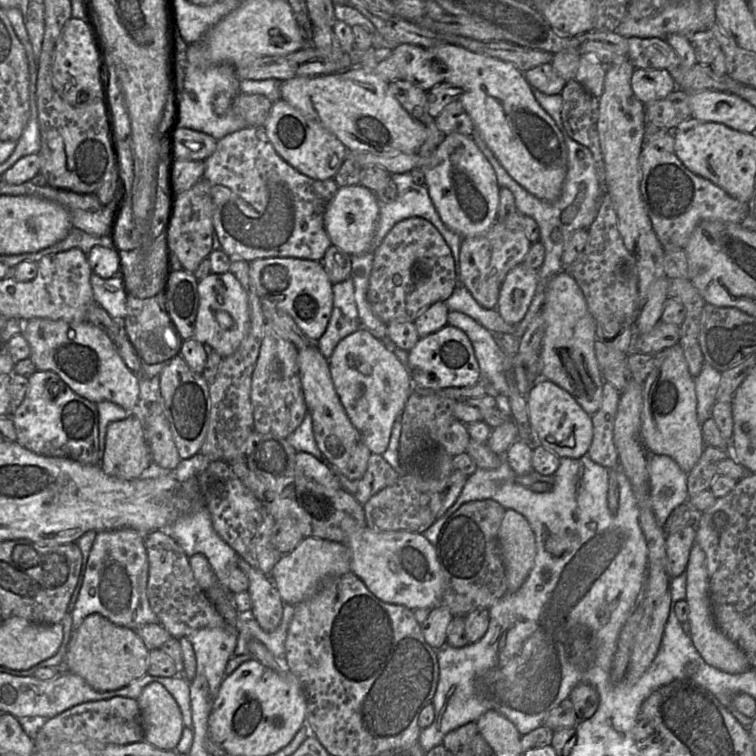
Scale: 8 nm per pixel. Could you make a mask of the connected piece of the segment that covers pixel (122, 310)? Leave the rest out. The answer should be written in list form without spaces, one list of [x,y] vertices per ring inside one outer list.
[[[92,273],[91,287],[94,300],[102,306],[107,313],[117,321],[122,321],[127,314],[126,301],[128,293],[124,281],[117,275],[111,278],[102,278]]]

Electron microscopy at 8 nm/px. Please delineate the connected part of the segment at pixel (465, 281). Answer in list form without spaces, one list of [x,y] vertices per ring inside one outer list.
[[[515,211],[504,221],[496,220],[484,233],[462,238],[459,252],[460,281],[474,299],[486,309],[494,309],[498,302],[501,285],[516,265],[523,262],[531,242],[523,228],[523,214]]]

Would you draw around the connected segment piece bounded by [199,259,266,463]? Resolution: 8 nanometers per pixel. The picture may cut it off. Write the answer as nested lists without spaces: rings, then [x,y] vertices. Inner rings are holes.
[[[234,259],[230,262],[229,271],[239,280],[248,297],[250,322],[248,331],[237,350],[221,359],[217,374],[209,384],[210,392],[210,417],[205,440],[200,448],[200,453],[210,459],[219,459],[231,463],[240,453],[242,446],[254,431],[253,408],[251,402],[252,374],[259,355],[263,339],[264,325],[266,324],[261,299],[251,281],[249,262]]]

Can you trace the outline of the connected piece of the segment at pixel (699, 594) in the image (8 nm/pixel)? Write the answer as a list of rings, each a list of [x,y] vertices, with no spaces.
[[[696,543],[691,548],[685,573],[687,575],[685,600],[689,607],[687,622],[691,629],[690,637],[700,656],[709,665],[730,674],[744,673],[752,669],[746,654],[724,635],[715,623],[711,610],[706,555]]]

